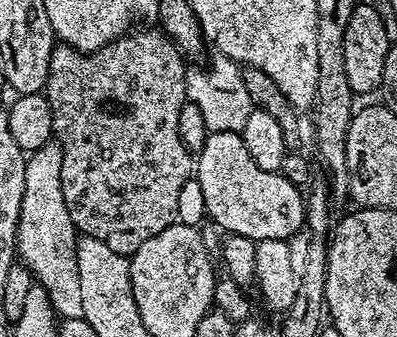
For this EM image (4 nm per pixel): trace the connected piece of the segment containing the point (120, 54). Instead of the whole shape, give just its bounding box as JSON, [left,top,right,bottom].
[43,27,195,258]

